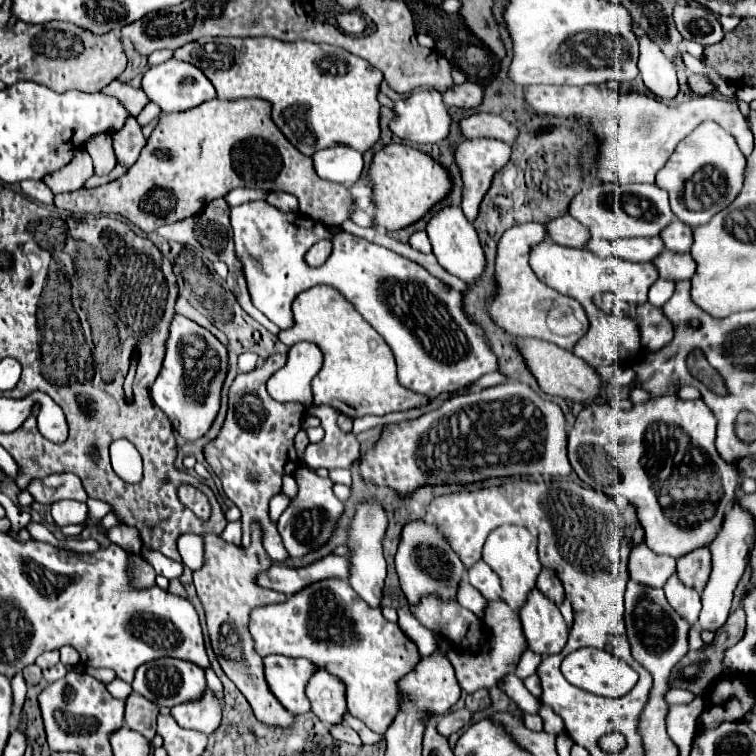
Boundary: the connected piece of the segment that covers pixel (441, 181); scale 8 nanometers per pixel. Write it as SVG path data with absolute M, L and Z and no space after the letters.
M391 143L383 147L379 153L375 153L371 169L369 169L369 179L373 183L373 201L377 205L377 225L385 227L387 231L399 231L421 217L425 217L439 201L443 201L453 187L449 171L437 163L431 155L409 147L409 145L399 145Z

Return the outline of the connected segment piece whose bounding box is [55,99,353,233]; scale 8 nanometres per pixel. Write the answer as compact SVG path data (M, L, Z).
M211 99L183 113L161 113L159 125L151 133L137 163L121 179L97 189L79 189L73 193L55 195L55 205L71 213L117 213L129 219L141 231L151 233L161 225L199 215L209 201L221 199L237 187L263 187L265 191L291 193L299 199L301 213L307 213L311 219L317 219L325 225L341 225L345 219L349 219L353 209L353 195L349 187L333 181L323 181L313 171L311 157L305 157L285 139L285 135L271 119L271 103L263 99Z

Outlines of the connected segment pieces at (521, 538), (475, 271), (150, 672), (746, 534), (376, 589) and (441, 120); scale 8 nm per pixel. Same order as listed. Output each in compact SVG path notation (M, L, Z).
M503 525L497 527L485 541L483 561L499 575L501 579L501 599L513 611L519 611L527 601L529 591L535 587L541 563L537 557L537 535L521 525Z
M443 207L429 221L427 235L429 235L429 241L433 245L433 255L437 257L439 265L447 273L463 279L467 285L475 285L481 279L481 275L485 273L485 265L487 265L485 253L483 253L483 247L479 243L479 237L475 233L473 225L465 219L465 215L459 207Z
M165 657L165 659L157 659L157 661L149 661L141 667L137 667L135 671L135 679L131 683L133 691L143 695L145 699L149 699L151 703L159 705L159 707L175 707L179 703L185 703L185 701L197 701L201 699L201 695L205 693L205 673L189 663L189 661L181 661L181 659L171 659L171 657Z
M735 501L733 509L727 511L725 515L725 523L719 531L719 535L715 537L715 541L709 545L709 551L713 555L713 571L709 575L709 583L701 593L701 615L699 615L699 627L701 629L709 629L709 631L717 631L719 627L725 625L731 605L733 605L733 595L737 589L739 579L743 577L747 563L749 563L749 551L753 547L755 541L755 525L753 525L753 517L743 511L739 507L739 503Z
M363 503L357 507L357 515L355 515L355 519L351 523L351 531L349 531L349 537L353 541L353 553L349 557L349 561L351 561L349 585L369 607L379 607L381 597L383 597L383 581L387 575L387 563L383 557L385 529L387 529L387 515L379 507L379 503Z
M435 89L417 91L409 99L395 103L395 119L391 121L391 131L399 139L409 139L411 143L437 143L449 135L451 115L443 103L443 95Z

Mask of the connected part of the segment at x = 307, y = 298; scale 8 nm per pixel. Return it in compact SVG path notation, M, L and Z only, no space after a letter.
M313 287L295 299L295 325L279 333L279 339L291 347L297 341L313 341L325 353L325 363L313 383L315 405L331 405L343 415L355 419L365 415L387 415L393 411L409 411L429 401L423 395L405 391L395 373L395 357L381 341L381 335L365 323L365 319L347 303L333 287Z

